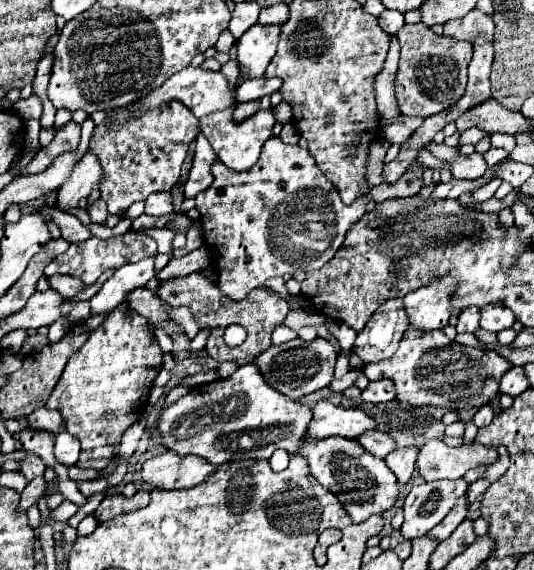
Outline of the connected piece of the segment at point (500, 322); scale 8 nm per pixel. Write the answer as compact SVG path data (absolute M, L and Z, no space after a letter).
M490 303L490 305L480 309L480 327L486 331L498 333L502 329L512 327L514 321L516 321L514 313L500 303Z

